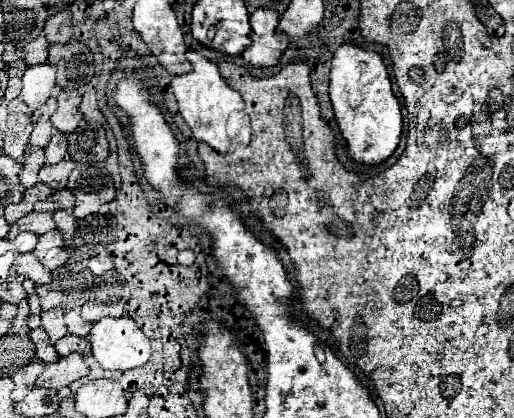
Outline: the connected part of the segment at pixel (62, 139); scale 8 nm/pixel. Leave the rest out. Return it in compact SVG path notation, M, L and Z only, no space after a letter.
M55 131L55 135L51 137L45 153L47 153L47 165L59 163L67 153L67 135L61 133L61 131Z

